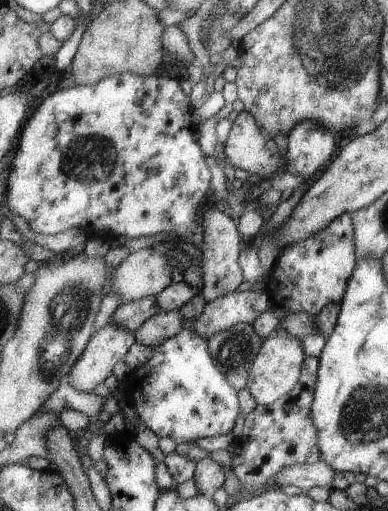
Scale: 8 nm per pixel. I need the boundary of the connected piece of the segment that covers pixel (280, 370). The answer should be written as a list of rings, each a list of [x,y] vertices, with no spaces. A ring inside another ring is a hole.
[[[273,336],[263,342],[260,353],[254,360],[250,375],[248,389],[252,392],[257,405],[270,405],[282,396],[288,395],[299,384],[302,377],[303,365],[307,360],[302,340],[296,336]]]

